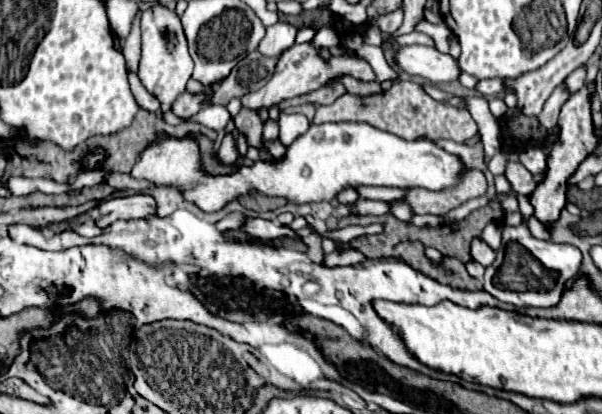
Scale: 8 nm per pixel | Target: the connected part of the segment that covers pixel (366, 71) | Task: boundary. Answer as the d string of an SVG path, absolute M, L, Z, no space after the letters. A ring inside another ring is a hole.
M293 44L291 48L287 48L281 56L279 56L279 62L275 66L275 74L273 78L257 92L251 92L251 94L245 94L241 98L241 106L247 108L247 110L255 110L259 112L261 108L271 108L271 106L277 106L279 102L287 100L287 98L295 98L295 96L301 96L301 94L307 94L307 92L313 92L321 86L325 86L325 82L329 82L331 78L335 78L335 74L351 74L353 78L359 78L359 80L373 80L373 68L353 56L353 58L347 58L347 56L333 56L329 62L325 62L317 50L309 44Z

